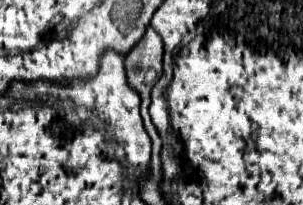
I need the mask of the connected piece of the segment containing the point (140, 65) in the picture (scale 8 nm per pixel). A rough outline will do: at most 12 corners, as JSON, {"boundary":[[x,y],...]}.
{"boundary":[[153,28],[125,58],[129,84],[149,116],[149,94],[161,76],[163,44]]}

